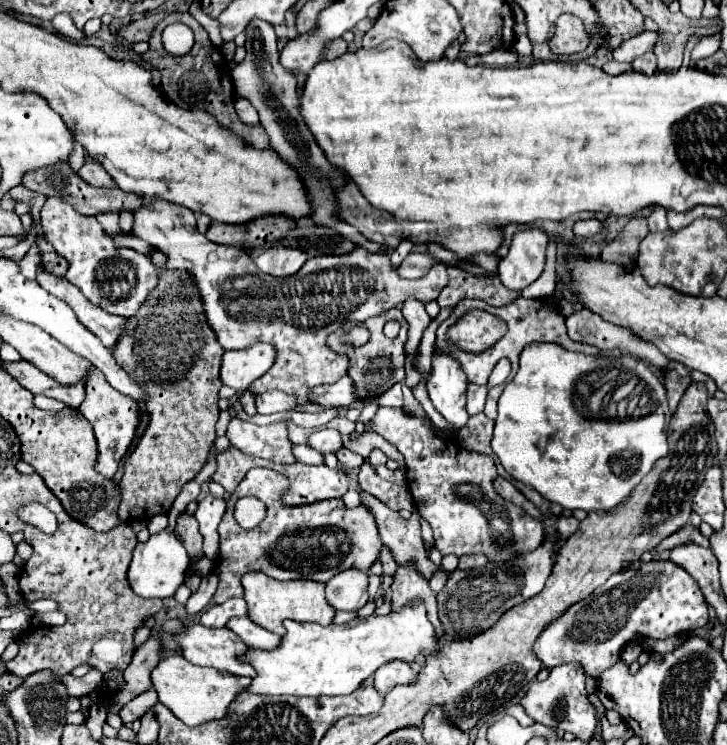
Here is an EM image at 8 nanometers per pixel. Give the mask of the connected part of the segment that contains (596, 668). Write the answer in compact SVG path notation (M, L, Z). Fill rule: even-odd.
M650 561L650 563L634 563L630 569L612 575L604 585L600 585L592 595L574 603L564 615L554 619L534 643L534 655L542 661L544 667L552 669L562 663L578 663L582 665L584 673L590 677L598 677L614 659L620 657L620 649L632 637L652 637L652 639L666 639L680 631L692 631L704 627L708 623L708 605L702 597L702 591L692 575L682 571L682 567L674 565L672 561Z

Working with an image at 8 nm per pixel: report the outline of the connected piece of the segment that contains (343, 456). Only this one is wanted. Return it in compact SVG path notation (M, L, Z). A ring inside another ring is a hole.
M342 447L342 449L336 453L336 457L338 457L338 461L342 463L342 467L346 467L348 471L358 471L358 469L362 467L362 463L364 463L364 457L352 453L352 451L346 449L346 447Z

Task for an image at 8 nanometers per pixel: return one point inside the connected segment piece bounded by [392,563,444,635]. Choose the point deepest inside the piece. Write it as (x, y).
(408, 584)

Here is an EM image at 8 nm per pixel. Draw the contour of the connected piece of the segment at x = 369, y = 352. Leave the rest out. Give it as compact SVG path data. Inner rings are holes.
M398 307L386 311L384 315L378 315L378 317L374 317L374 319L366 319L364 323L354 323L354 325L362 325L362 327L366 327L366 329L372 333L372 337L370 337L370 341L368 341L366 345L362 345L362 347L358 347L358 349L354 349L352 345L342 345L342 343L338 341L340 335L342 335L342 331L330 333L328 339L326 339L326 345L328 345L334 353L346 353L346 355L348 355L348 359L350 359L348 375L350 375L350 379L354 381L354 393L356 393L356 397L358 397L360 401L364 401L364 399L374 399L374 397L382 395L384 391L388 391L394 383L404 381L404 359L406 359L406 357L404 357L404 343L406 343L406 331L408 331L408 329L406 329L404 315L402 315L402 311L400 311ZM390 319L396 319L396 321L402 325L402 331L400 331L400 335L398 335L396 339L388 339L388 337L382 333L384 323L390 321Z

